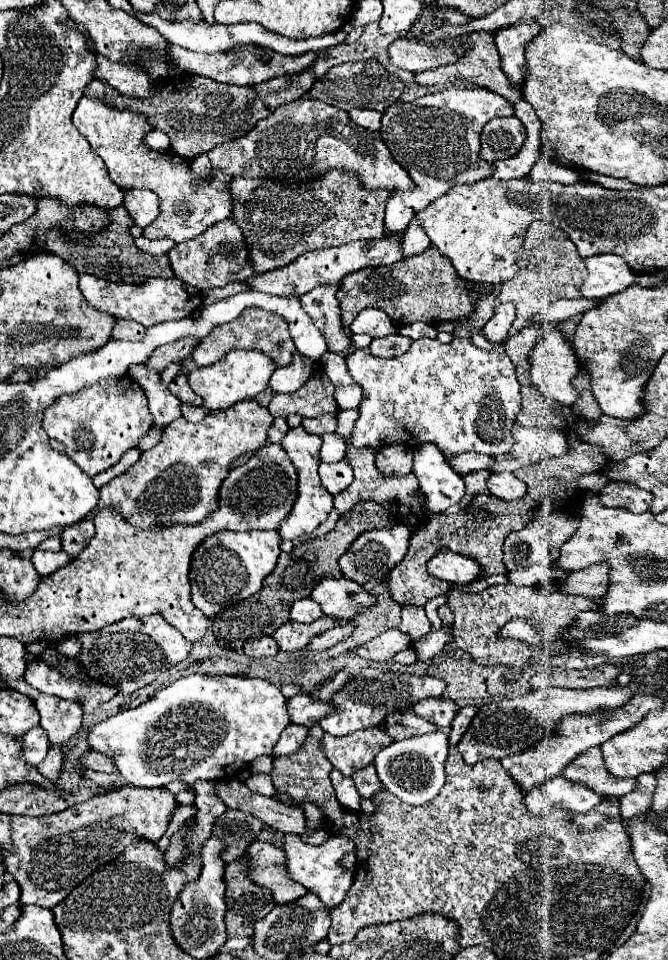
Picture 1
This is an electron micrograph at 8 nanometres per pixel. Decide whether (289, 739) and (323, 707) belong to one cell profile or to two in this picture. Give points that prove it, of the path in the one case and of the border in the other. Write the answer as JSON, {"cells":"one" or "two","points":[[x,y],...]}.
{"cells":"two","points":[[291,723],[304,725],[310,729]]}

